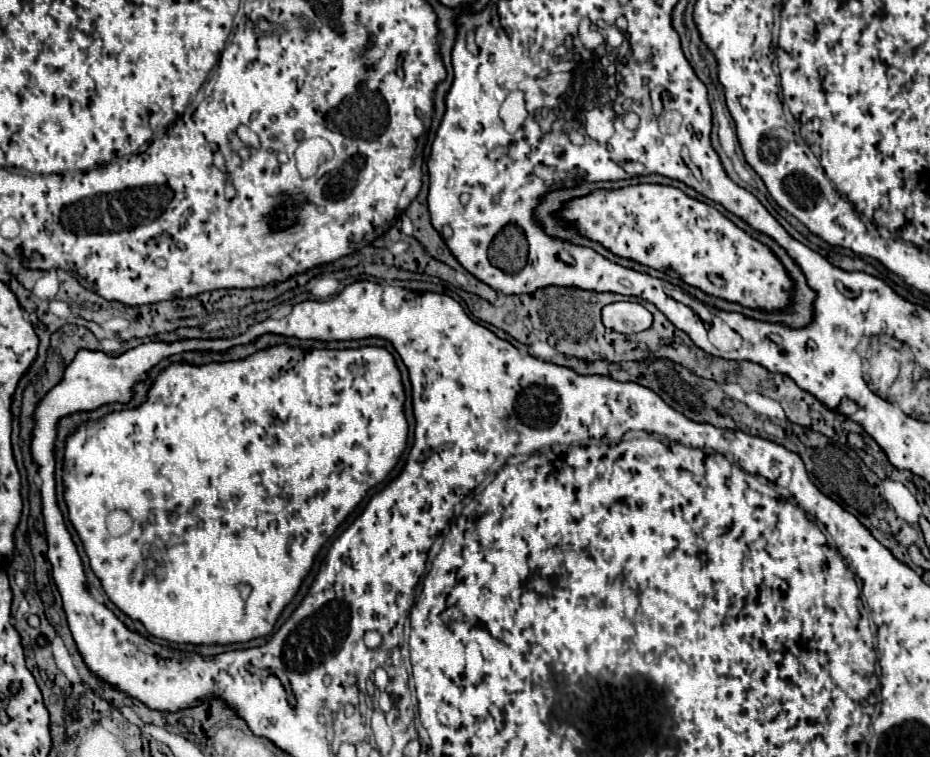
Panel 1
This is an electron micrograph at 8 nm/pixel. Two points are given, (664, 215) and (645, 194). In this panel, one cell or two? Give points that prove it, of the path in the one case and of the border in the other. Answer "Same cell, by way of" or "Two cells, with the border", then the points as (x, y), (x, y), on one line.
Same cell, by way of (658, 201)

